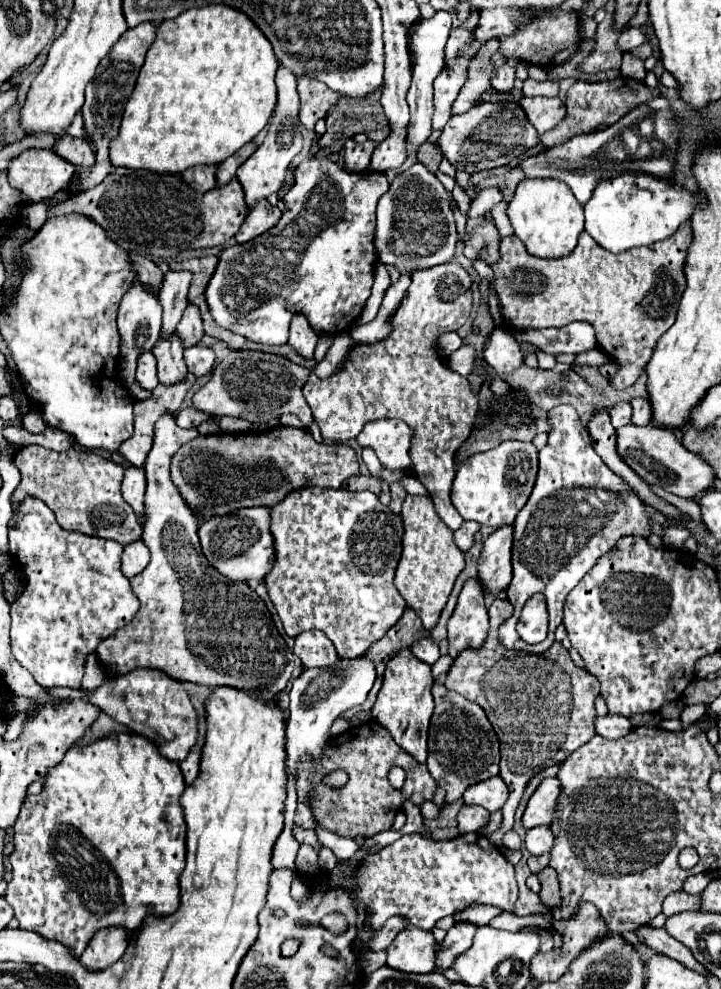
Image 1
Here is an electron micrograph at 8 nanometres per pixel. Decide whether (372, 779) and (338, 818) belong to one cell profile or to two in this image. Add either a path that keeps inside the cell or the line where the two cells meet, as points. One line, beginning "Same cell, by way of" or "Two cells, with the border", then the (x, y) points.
Same cell, by way of (335, 812)

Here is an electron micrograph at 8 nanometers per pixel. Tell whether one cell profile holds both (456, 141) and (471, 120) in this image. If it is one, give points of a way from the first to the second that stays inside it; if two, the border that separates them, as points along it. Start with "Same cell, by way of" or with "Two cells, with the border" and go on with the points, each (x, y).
Same cell, by way of (463, 131)

